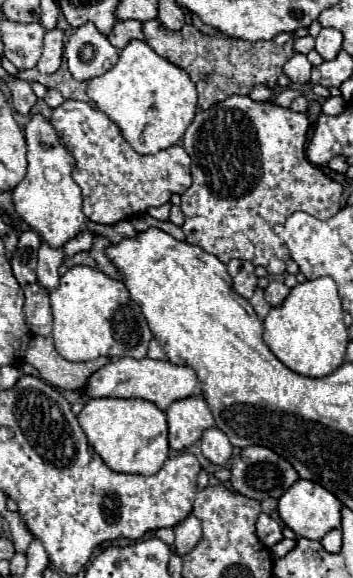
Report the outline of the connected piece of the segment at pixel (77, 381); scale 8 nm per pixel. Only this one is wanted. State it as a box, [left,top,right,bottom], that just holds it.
[24,336,110,394]

